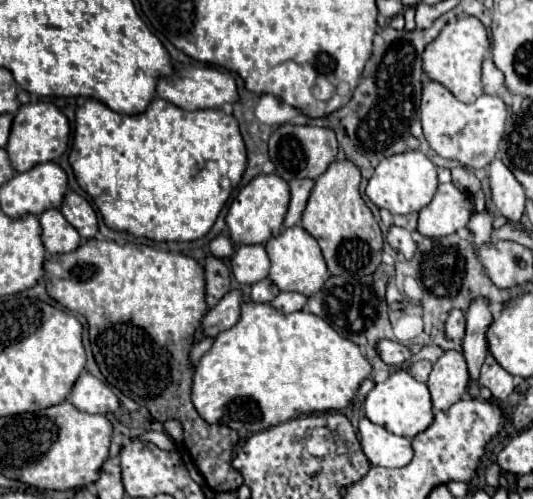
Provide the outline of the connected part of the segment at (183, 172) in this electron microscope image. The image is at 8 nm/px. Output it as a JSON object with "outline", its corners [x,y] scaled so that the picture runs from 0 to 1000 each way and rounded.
{"outline":[[[291,192],[265,228],[223,228],[182,200],[159,200],[141,224],[129,325],[144,369],[174,397],[205,457],[295,485],[355,485],[381,477],[403,449],[422,401],[460,345],[463,309],[441,232],[422,228],[418,220],[355,224]]]}

